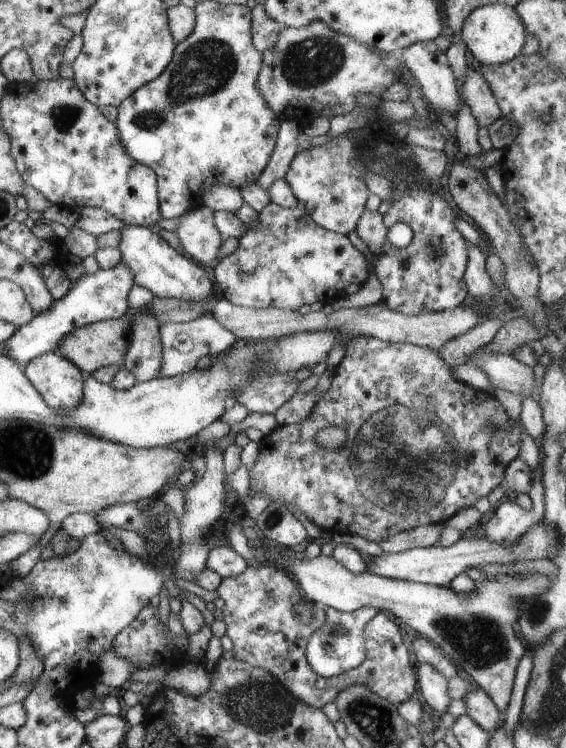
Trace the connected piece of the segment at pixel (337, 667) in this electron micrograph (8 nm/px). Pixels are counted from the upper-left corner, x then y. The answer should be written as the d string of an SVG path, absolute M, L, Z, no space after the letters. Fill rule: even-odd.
M333 607L325 608L327 619L308 639L306 658L316 674L320 676L336 676L344 670L356 668L366 658L364 647L365 630L368 622L378 614L376 608L362 608L356 612L346 613Z

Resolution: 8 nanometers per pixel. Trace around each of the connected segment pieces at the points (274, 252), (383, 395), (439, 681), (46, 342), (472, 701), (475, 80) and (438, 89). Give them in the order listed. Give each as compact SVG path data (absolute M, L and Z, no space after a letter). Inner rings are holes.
M270 202L258 215L258 222L252 224L248 232L239 238L235 252L214 265L214 282L222 290L222 296L232 304L256 310L286 308L297 311L300 306L311 305L314 302L322 302L329 307L334 300L345 295L345 290L350 284L362 287L370 275L369 264L362 252L352 245L347 235L318 226L304 207L282 208Z
M360 336L352 338L344 350L344 356L333 370L332 383L322 400L314 406L308 418L296 424L276 427L274 431L264 435L258 443L259 451L256 463L250 468L249 486L256 488L255 494L266 494L272 500L292 504L298 512L302 512L312 524L326 533L331 533L337 539L347 539L349 536L360 536L380 544L386 538L392 538L404 531L414 530L419 526L442 524L456 513L476 504L478 498L488 496L494 488L502 487L506 466L520 454L521 426L520 420L511 418L504 410L500 401L491 392L476 389L457 378L451 366L442 359L438 351L416 346L408 342L386 342L380 338ZM328 426L340 426L346 430L346 444L338 450L324 450L316 444L316 434Z
M417 662L414 667L416 667L416 682L418 682L418 688L424 696L424 702L436 714L444 715L448 710L448 704L453 700L448 694L449 678L440 674L438 670L426 662Z
M123 261L116 264L116 268L112 270L100 268L92 275L82 275L66 292L66 296L54 300L54 304L46 312L36 315L34 320L14 331L6 341L8 357L24 367L40 355L59 352L62 340L78 328L103 320L118 320L125 317L130 314L128 294L134 283L134 278Z
M474 688L463 698L466 704L466 712L470 718L473 718L486 732L500 726L500 710L488 693L482 688Z
M468 69L464 74L462 99L468 104L479 127L490 126L502 116L496 97L478 70Z
M426 40L426 42L414 42L406 48L402 48L399 54L410 74L420 84L424 100L436 112L448 112L448 114L455 116L462 106L462 100L460 100L460 94L456 90L458 88L456 86L456 76L454 76L450 64L448 64L445 52L438 49L434 40Z

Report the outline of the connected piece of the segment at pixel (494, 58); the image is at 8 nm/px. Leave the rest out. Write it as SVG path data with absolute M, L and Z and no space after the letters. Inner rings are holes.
M487 4L476 8L466 17L462 24L462 38L466 44L466 52L470 52L478 64L496 66L516 58L522 52L522 46L526 44L526 28L514 7Z

